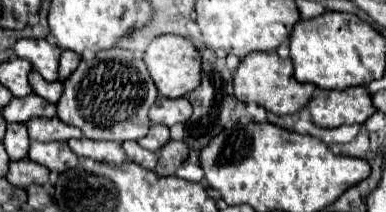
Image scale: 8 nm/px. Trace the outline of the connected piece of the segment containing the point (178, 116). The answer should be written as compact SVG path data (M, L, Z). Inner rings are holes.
M185 96L173 100L157 98L157 102L149 110L149 120L153 124L163 124L167 128L179 122L187 122L187 118L191 118L191 102L187 102Z

